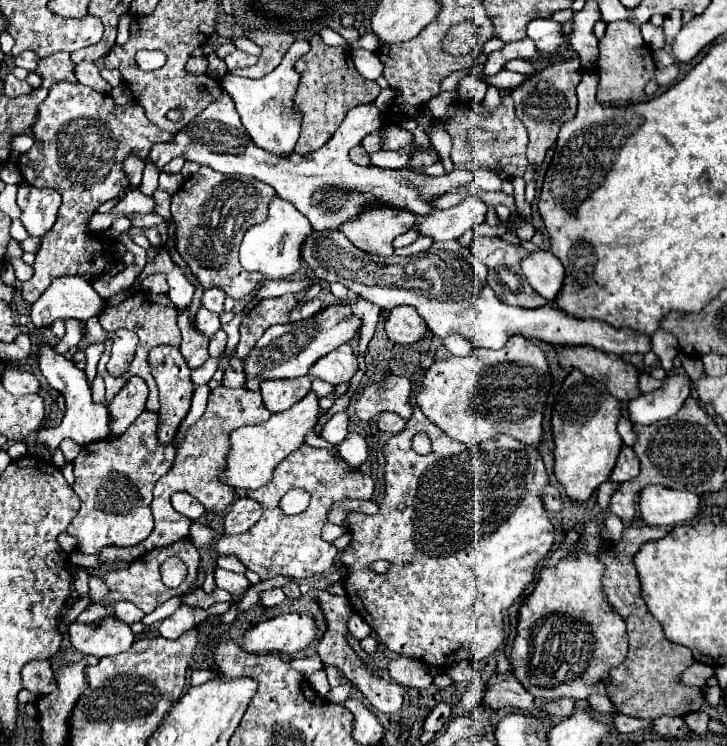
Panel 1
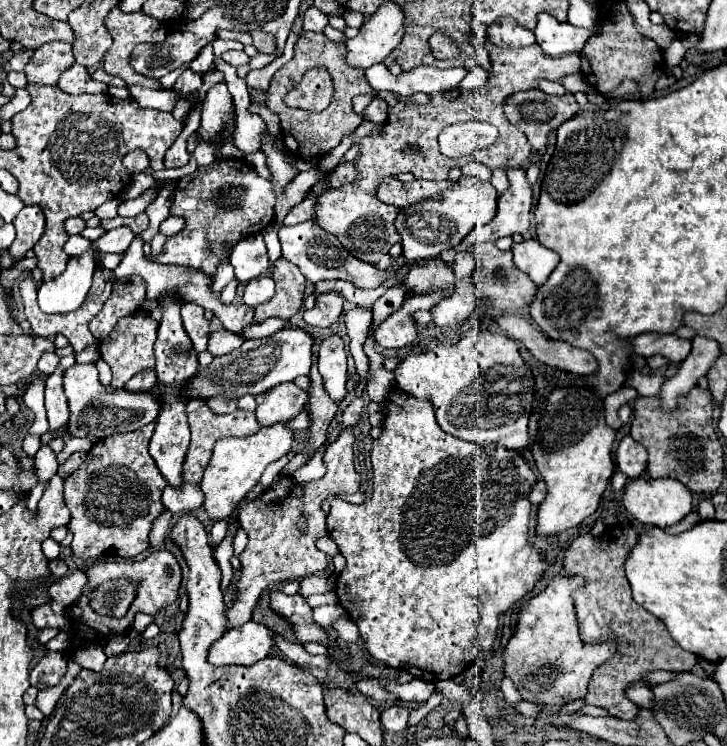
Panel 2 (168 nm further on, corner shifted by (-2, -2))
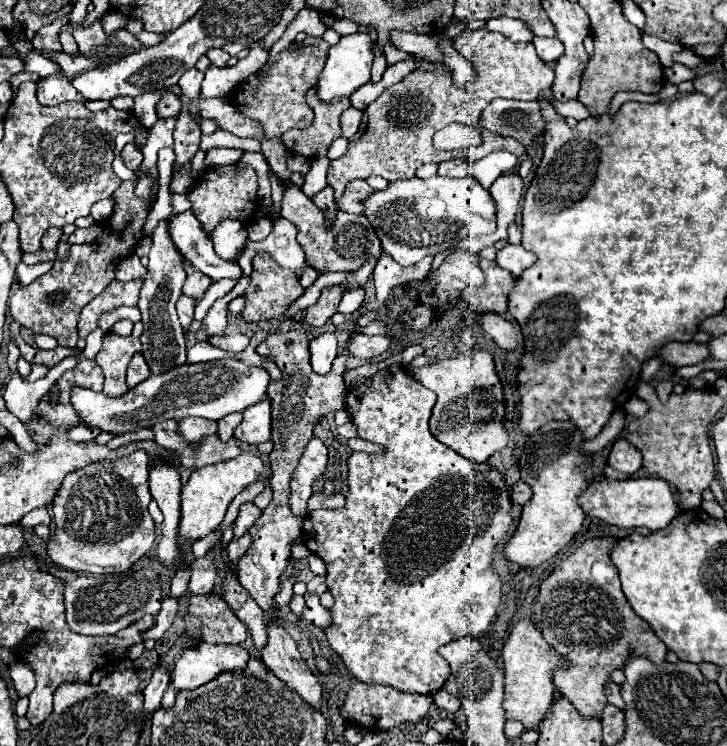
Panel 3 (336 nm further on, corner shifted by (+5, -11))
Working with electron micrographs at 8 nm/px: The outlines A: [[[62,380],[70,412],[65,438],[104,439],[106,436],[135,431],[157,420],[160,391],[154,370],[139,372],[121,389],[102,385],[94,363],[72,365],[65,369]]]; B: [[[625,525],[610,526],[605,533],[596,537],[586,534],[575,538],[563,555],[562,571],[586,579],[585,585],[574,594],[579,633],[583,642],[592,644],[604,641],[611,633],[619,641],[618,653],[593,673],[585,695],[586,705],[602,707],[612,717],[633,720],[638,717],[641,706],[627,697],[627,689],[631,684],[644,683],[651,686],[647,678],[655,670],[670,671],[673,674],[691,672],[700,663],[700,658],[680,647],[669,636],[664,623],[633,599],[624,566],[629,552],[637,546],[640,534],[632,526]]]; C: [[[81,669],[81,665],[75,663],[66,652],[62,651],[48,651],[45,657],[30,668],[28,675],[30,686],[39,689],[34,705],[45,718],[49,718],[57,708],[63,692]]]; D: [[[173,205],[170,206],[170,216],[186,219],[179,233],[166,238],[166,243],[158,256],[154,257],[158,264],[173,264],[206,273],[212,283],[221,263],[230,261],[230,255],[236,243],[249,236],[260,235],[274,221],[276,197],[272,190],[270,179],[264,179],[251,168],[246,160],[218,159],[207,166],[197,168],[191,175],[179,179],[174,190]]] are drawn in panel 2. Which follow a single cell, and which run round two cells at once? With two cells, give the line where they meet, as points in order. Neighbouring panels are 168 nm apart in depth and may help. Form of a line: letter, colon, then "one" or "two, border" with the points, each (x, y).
A: two, border (156, 384), (145, 391), (131, 391), (125, 388)
B: one
C: two, border (70, 658), (67, 661), (66, 670), (58, 682), (39, 690)
D: one

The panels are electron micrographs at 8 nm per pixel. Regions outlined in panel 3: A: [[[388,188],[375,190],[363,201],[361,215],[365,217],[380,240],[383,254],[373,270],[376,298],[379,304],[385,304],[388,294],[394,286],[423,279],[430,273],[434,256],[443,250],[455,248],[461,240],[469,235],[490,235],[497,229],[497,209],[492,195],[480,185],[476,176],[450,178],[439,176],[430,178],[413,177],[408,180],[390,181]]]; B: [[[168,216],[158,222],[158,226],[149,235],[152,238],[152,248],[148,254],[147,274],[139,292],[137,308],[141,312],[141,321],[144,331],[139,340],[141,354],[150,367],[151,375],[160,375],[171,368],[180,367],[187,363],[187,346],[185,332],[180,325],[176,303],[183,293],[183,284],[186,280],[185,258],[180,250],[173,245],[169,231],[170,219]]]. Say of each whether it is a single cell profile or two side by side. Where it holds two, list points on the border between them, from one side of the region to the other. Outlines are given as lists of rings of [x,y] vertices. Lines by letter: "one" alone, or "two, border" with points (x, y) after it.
A: two, border (383, 253), (389, 253), (401, 265), (411, 265), (428, 254), (433, 256)
B: one

